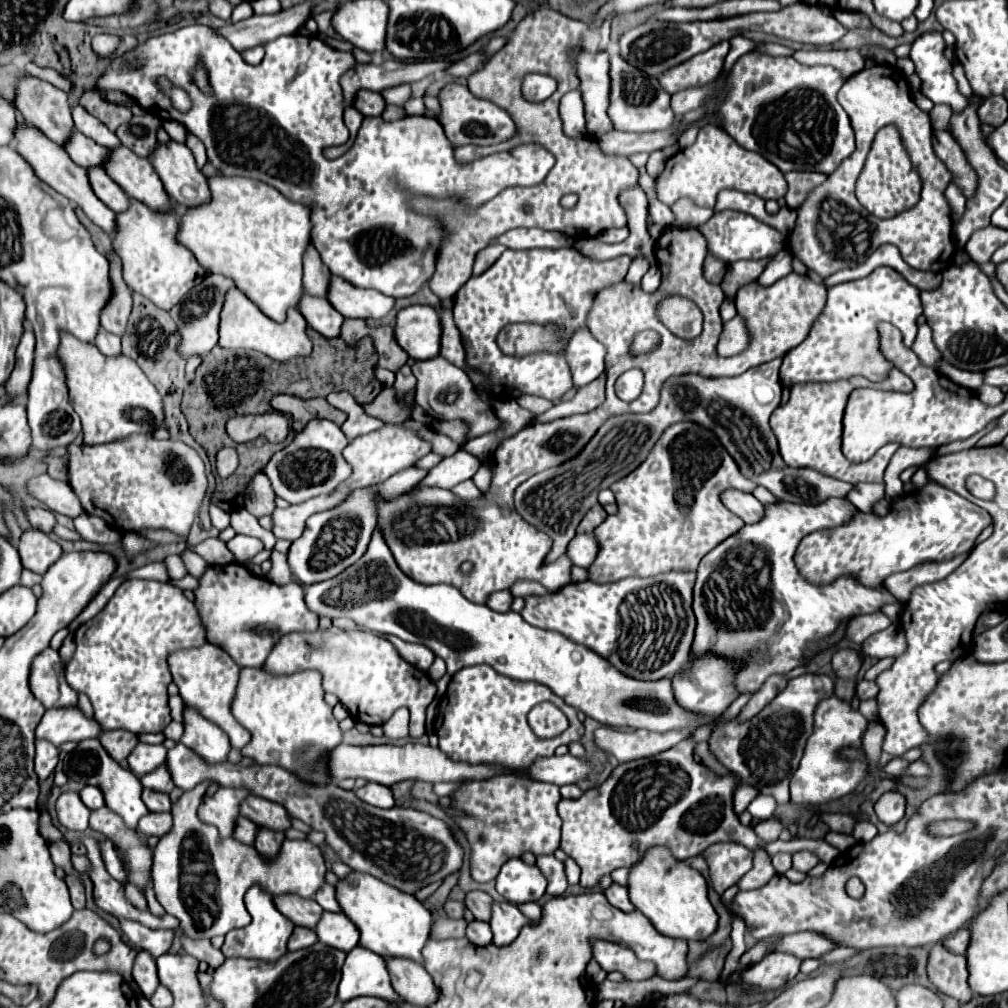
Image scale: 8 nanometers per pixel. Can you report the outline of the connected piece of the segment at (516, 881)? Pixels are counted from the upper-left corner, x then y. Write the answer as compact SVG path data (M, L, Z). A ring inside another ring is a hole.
M518 857L506 861L496 877L496 891L514 905L538 901L546 893L546 885L548 881L542 871Z

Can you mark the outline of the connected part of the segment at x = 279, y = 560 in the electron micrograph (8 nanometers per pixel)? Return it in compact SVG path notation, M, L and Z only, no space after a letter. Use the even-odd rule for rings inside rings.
M272 549L270 561L272 561L272 569L270 569L270 573L268 573L268 579L270 579L272 583L286 585L286 583L292 579L290 569L288 569L288 563L286 563L286 555L280 553L280 551L276 551L276 549Z

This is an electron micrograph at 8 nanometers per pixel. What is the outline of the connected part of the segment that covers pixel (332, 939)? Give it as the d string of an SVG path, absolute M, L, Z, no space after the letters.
M324 913L316 927L316 933L320 943L342 949L346 953L352 951L360 939L360 931L356 929L356 925L342 913Z

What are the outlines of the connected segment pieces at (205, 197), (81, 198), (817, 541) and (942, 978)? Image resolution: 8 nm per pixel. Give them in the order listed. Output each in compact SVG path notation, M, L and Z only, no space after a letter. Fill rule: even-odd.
M170 141L168 145L158 145L154 155L152 155L152 165L156 169L156 173L160 175L164 189L168 191L168 195L182 207L198 207L210 201L210 187L208 187L208 179L202 175L202 171L196 167L196 161L190 153L190 149L186 145L174 143Z
M18 125L16 129L16 141L18 147L16 151L30 163L30 167L34 169L36 177L40 181L44 181L46 185L50 185L54 191L62 193L64 197L68 197L72 203L76 203L92 223L96 223L98 227L102 227L108 235L114 235L118 231L118 223L116 223L116 213L110 211L98 197L96 193L90 189L90 179L88 179L88 171L82 169L80 165L76 165L66 151L62 151L62 147L58 147L54 141L50 141L44 133L40 133L38 129L32 129L30 125Z
M928 483L920 491L906 493L894 501L886 517L858 513L844 527L810 533L798 545L794 561L800 573L816 583L830 583L840 575L854 573L864 585L880 587L896 571L924 561L952 559L968 551L990 521L992 517L982 507L938 483Z
M942 943L930 947L928 977L938 987L938 991L958 999L962 1005L974 995L968 985L966 957L950 953Z

